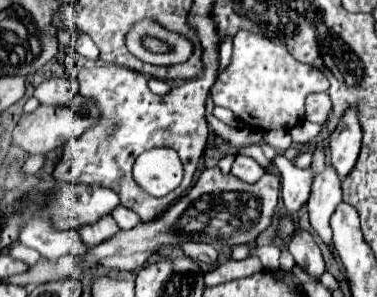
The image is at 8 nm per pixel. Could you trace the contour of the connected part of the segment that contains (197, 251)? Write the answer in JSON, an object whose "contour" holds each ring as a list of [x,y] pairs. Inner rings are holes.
{"contour":[[[182,243],[182,249],[188,257],[202,261],[202,263],[214,263],[218,259],[218,249],[216,245],[206,245],[206,243]]]}

